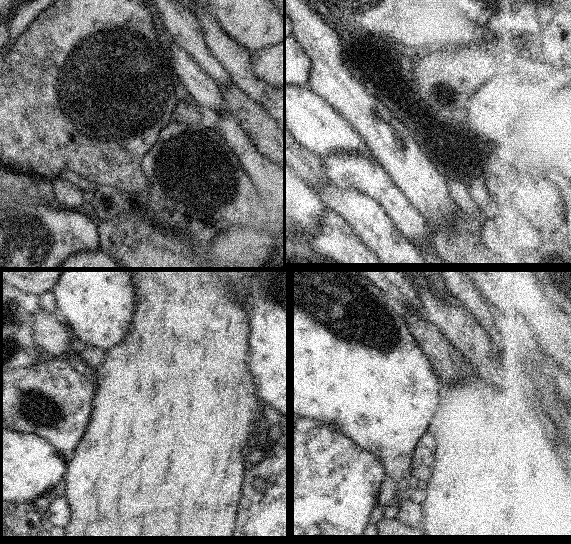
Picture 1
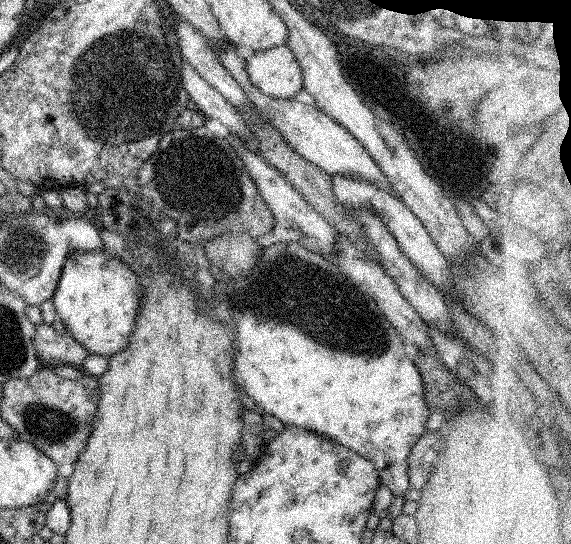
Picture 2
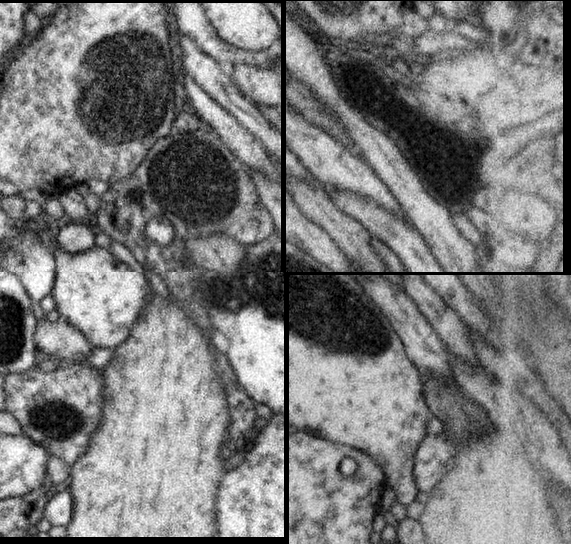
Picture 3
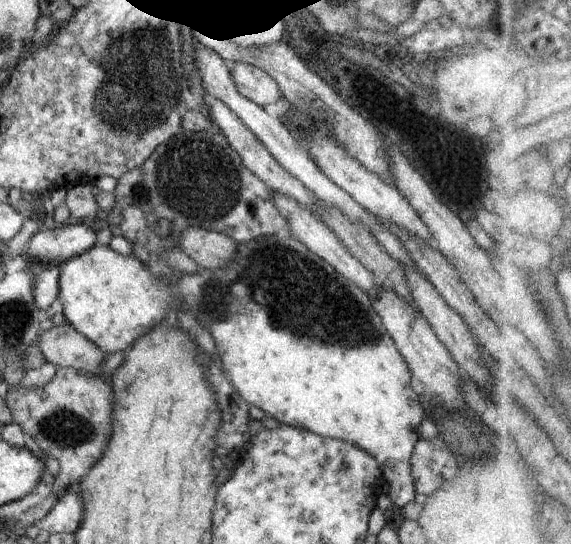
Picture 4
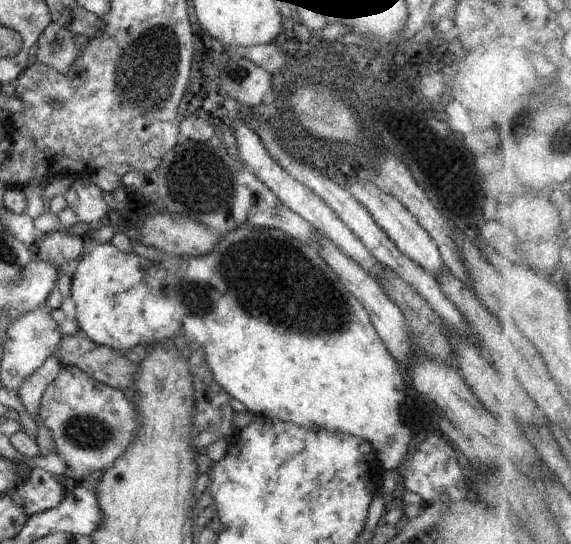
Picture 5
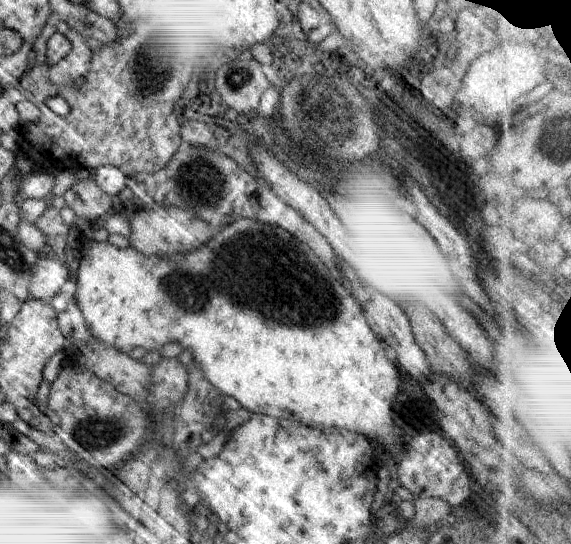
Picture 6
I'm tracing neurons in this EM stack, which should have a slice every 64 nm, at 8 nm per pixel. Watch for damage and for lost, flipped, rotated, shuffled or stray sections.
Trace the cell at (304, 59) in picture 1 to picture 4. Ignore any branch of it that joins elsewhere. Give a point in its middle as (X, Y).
(253, 83)

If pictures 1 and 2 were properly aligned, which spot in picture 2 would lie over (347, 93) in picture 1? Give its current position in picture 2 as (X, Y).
(347, 102)

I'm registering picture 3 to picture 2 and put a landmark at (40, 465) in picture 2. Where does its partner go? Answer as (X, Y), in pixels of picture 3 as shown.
(38, 458)

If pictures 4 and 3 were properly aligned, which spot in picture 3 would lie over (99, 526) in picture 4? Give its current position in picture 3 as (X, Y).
(97, 519)

